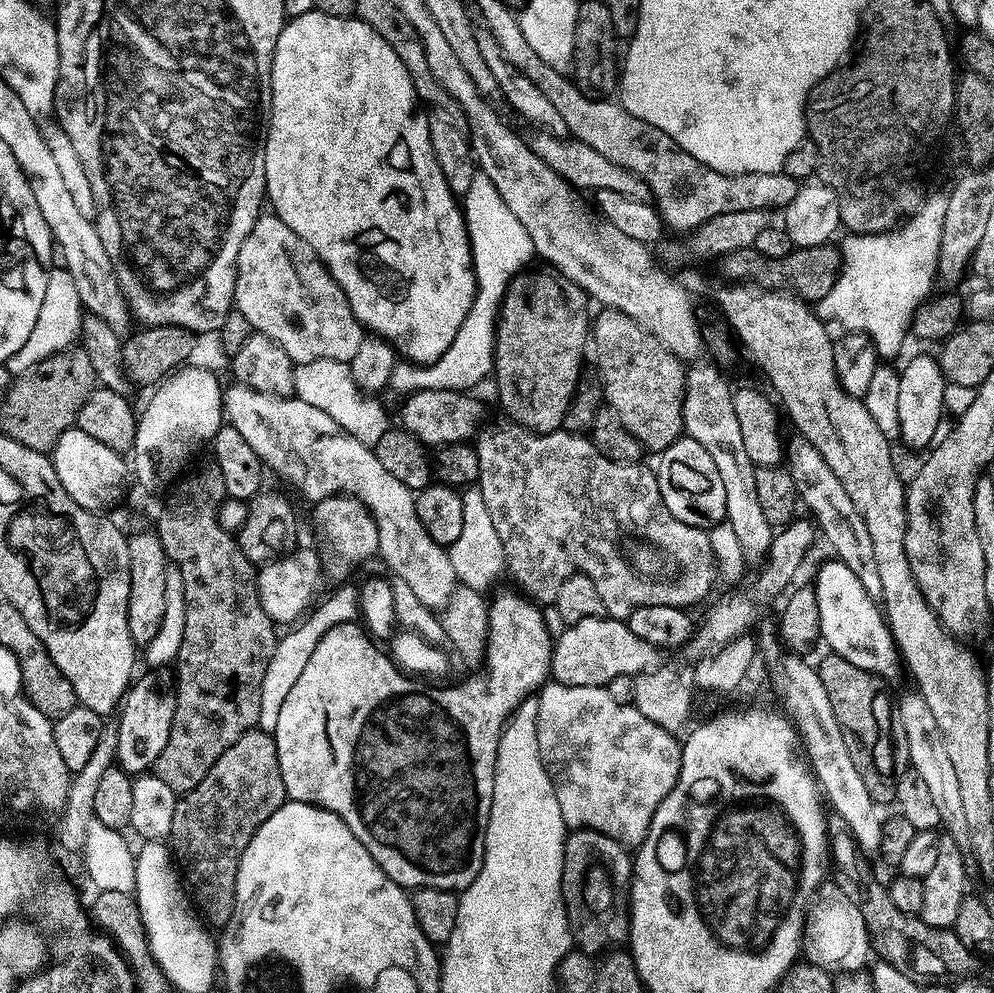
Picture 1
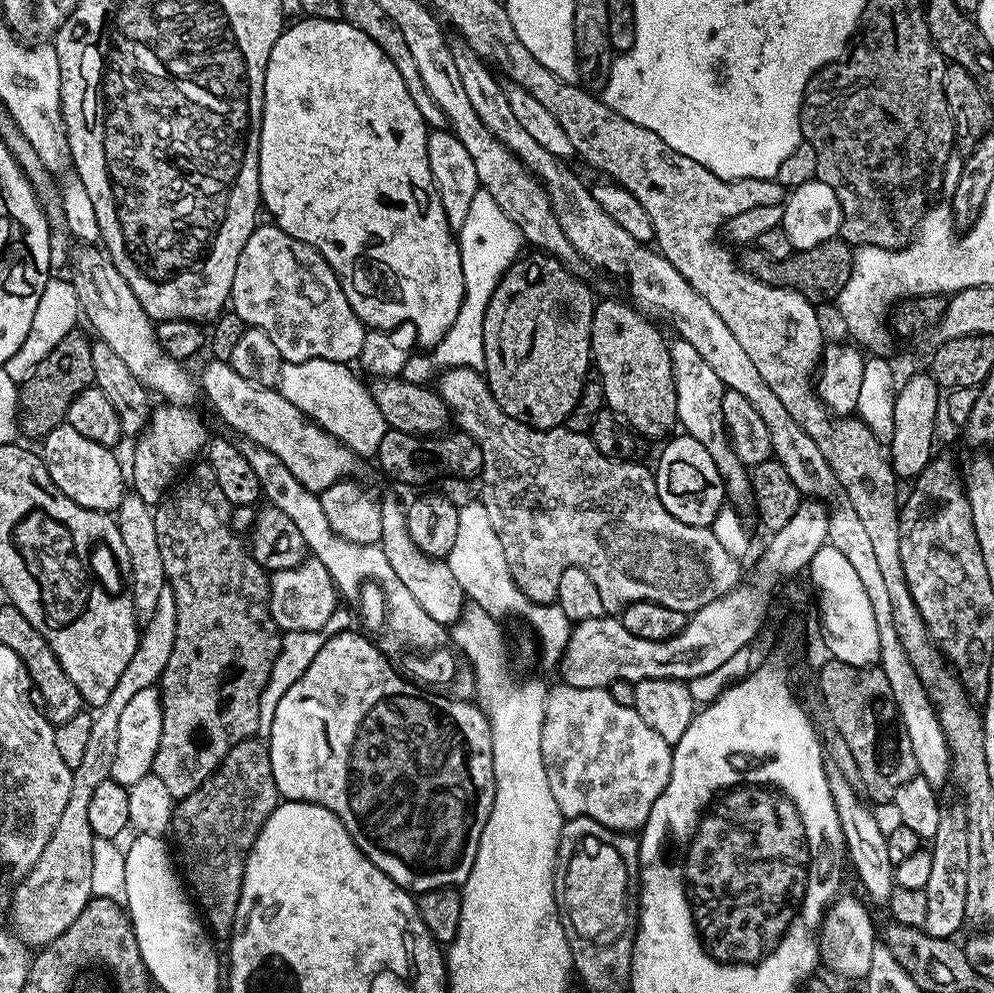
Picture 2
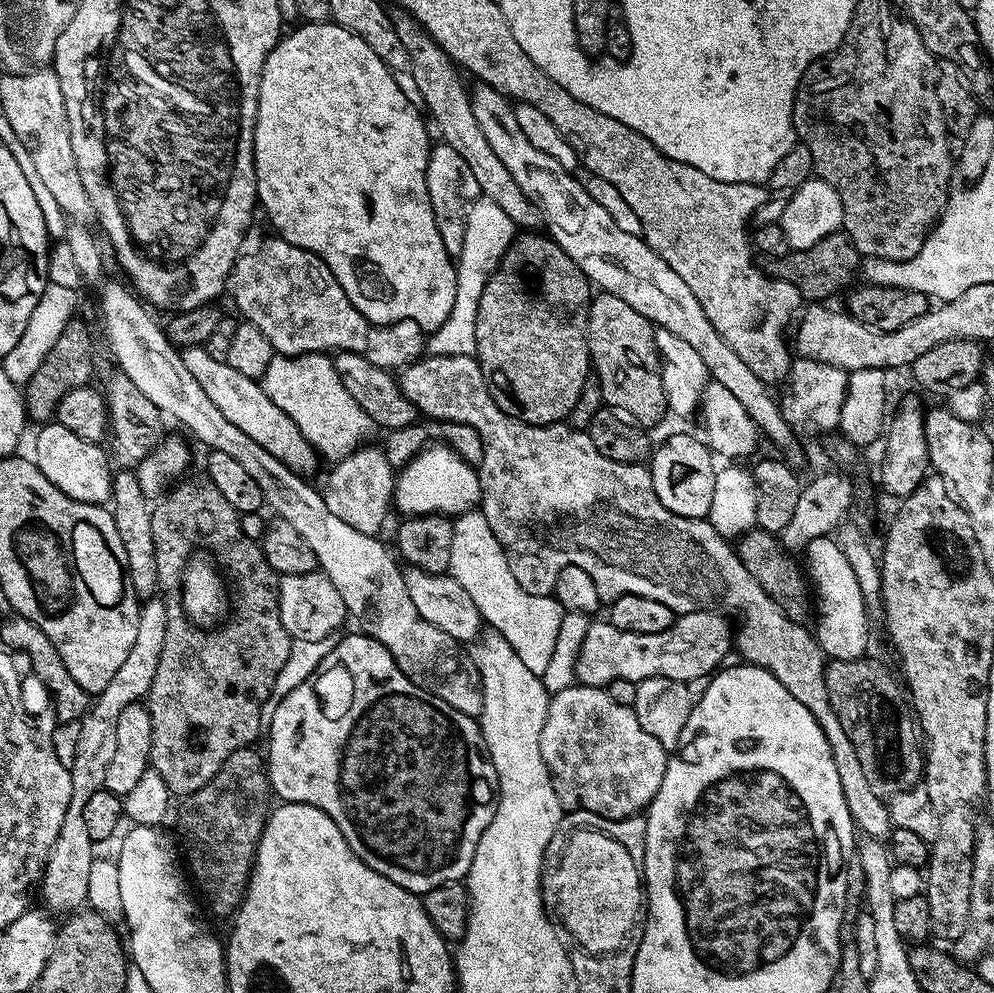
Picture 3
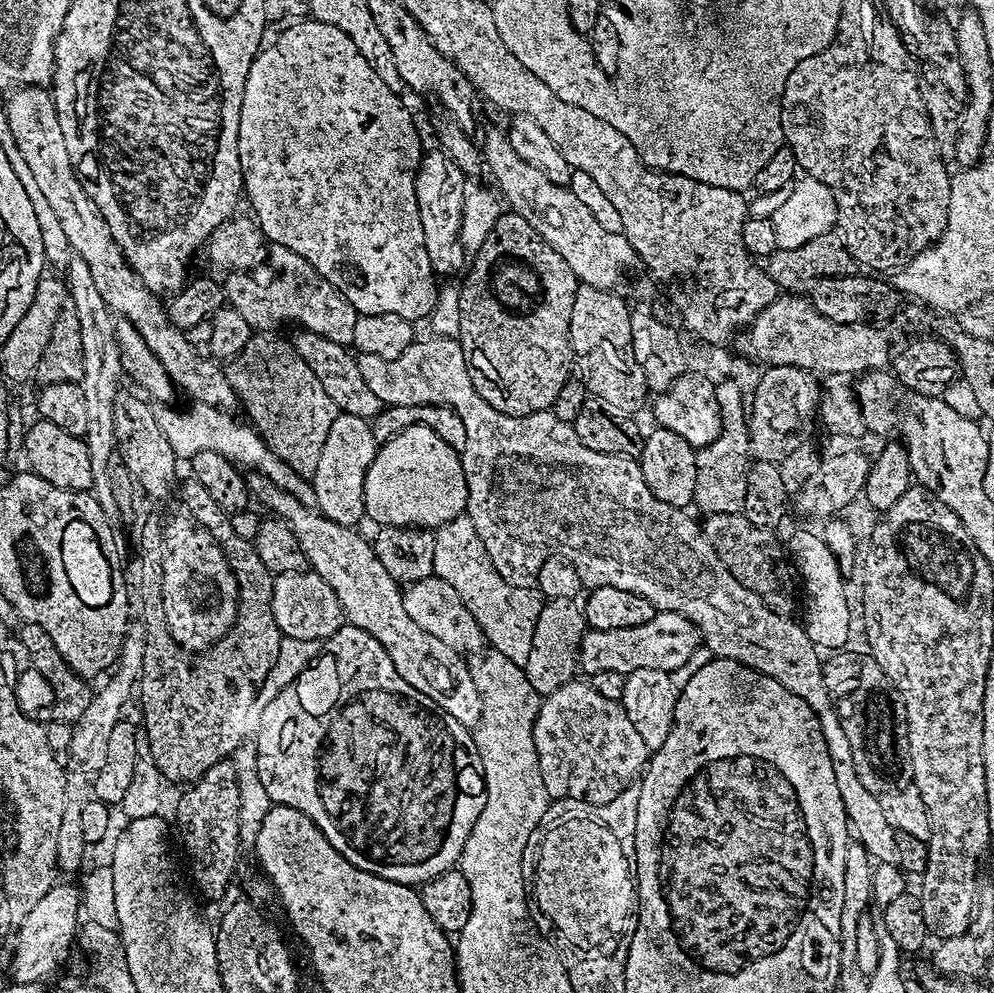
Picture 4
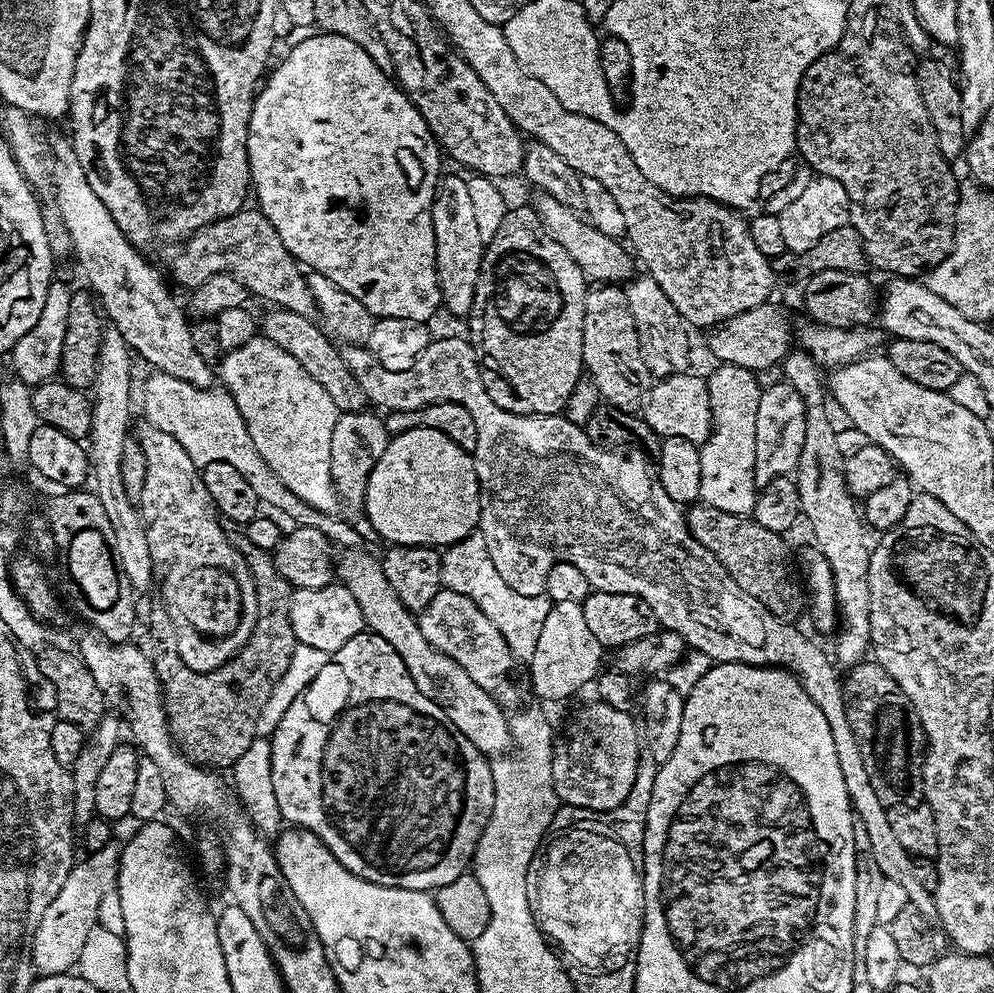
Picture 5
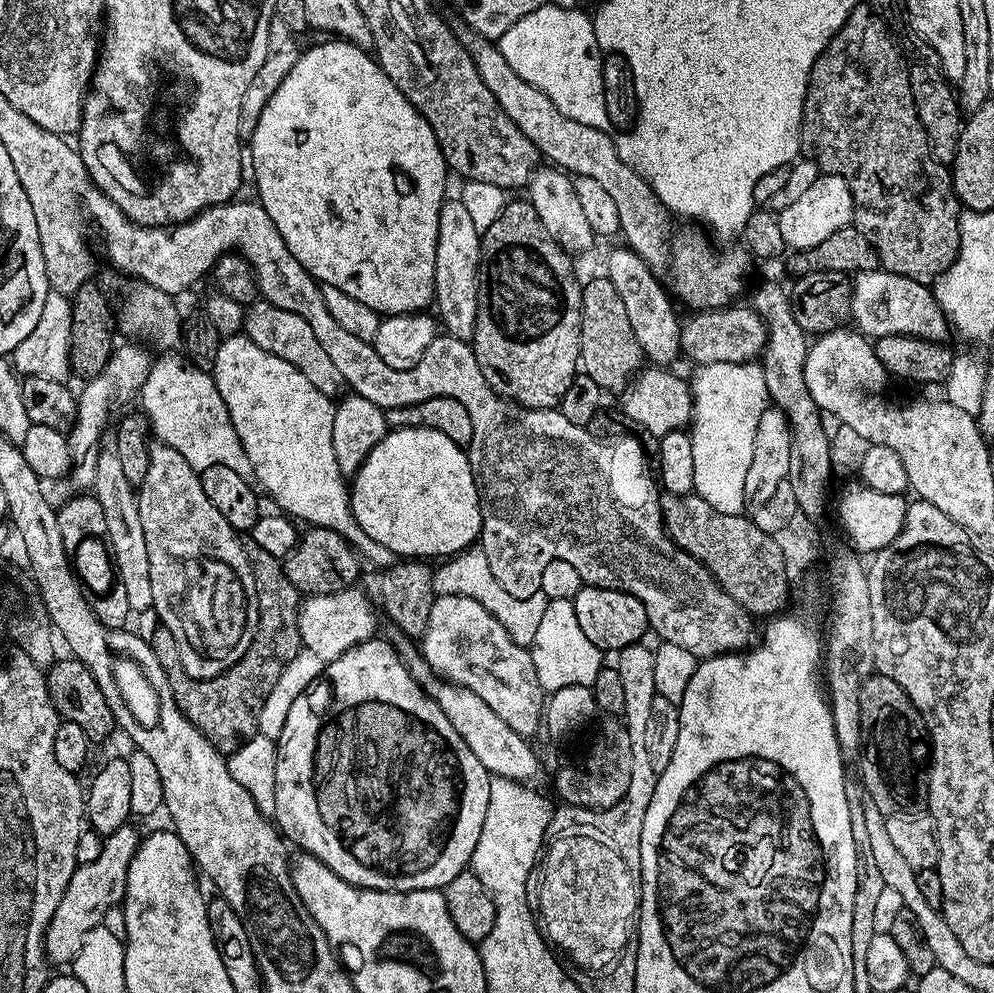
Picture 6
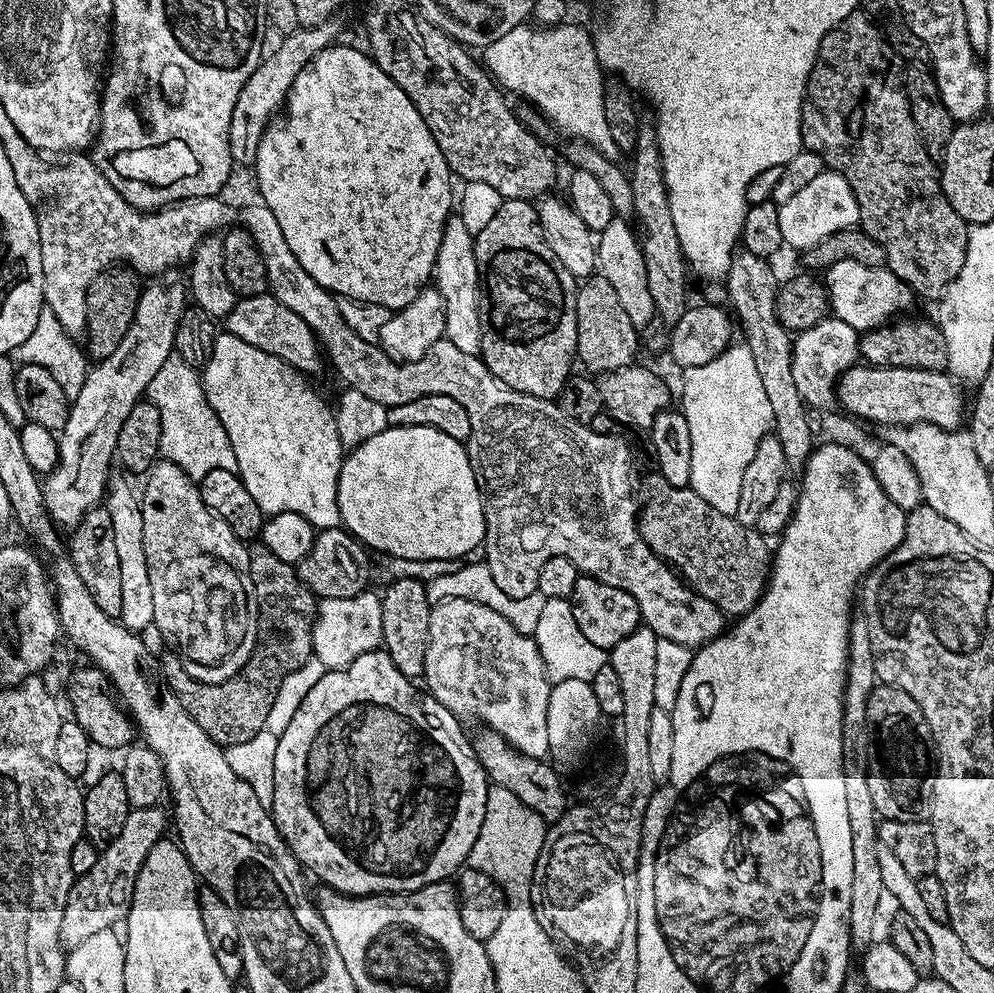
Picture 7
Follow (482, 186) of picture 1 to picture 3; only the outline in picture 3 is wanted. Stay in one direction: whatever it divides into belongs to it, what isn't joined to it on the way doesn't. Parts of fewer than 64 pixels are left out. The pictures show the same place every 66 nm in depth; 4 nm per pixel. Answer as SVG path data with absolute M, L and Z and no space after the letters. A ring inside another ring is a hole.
M477 198L468 205L466 218L466 238L462 238L462 250L456 265L456 297L454 310L442 326L431 333L426 340L426 352L429 356L475 356L476 323L478 322L478 302L482 302L482 290L492 277L494 269L507 254L512 241L518 235L517 225L498 206L498 202L487 198Z

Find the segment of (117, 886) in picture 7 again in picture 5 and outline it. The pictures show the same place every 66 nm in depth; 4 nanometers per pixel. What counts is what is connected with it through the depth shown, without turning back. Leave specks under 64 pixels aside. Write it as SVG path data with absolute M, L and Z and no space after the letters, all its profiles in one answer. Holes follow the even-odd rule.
M113 842L102 846L102 850L85 855L84 861L73 863L58 898L46 906L38 930L32 939L32 967L40 976L71 973L79 965L82 948L92 927L99 918L99 902L116 887L116 875L120 872L121 845Z

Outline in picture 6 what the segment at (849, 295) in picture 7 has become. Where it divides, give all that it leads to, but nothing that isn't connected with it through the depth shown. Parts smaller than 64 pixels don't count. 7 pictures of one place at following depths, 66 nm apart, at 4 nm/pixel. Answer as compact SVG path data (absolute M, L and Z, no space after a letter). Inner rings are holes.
M883 270L855 273L850 283L852 286L850 320L855 331L861 332L863 336L873 341L881 340L884 336L917 336L923 340L947 341L950 321L940 308L929 285L914 282L914 278L902 278L902 274Z

